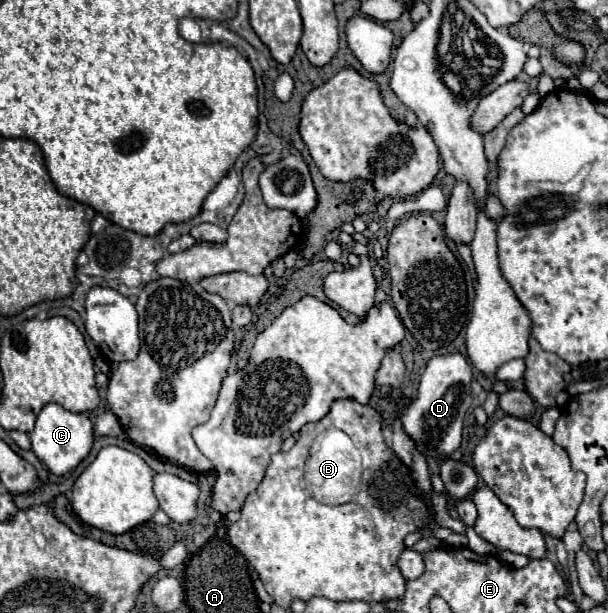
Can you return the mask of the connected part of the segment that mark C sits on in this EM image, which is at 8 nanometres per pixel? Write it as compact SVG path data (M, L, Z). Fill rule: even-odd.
M47 404L37 416L33 432L29 434L35 456L57 476L63 476L85 460L93 446L93 424L87 414L75 414L59 404Z

